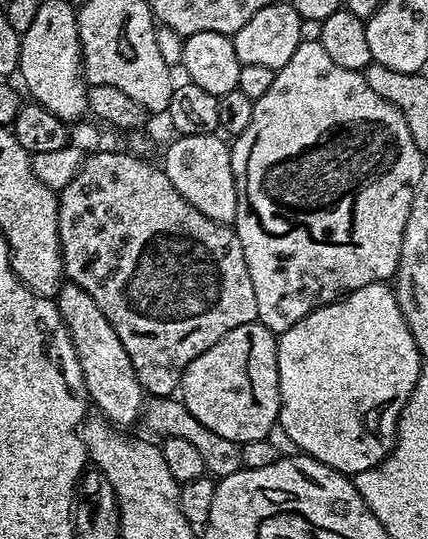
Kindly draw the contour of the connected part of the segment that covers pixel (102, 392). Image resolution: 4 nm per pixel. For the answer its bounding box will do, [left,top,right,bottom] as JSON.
[56,284,144,428]

